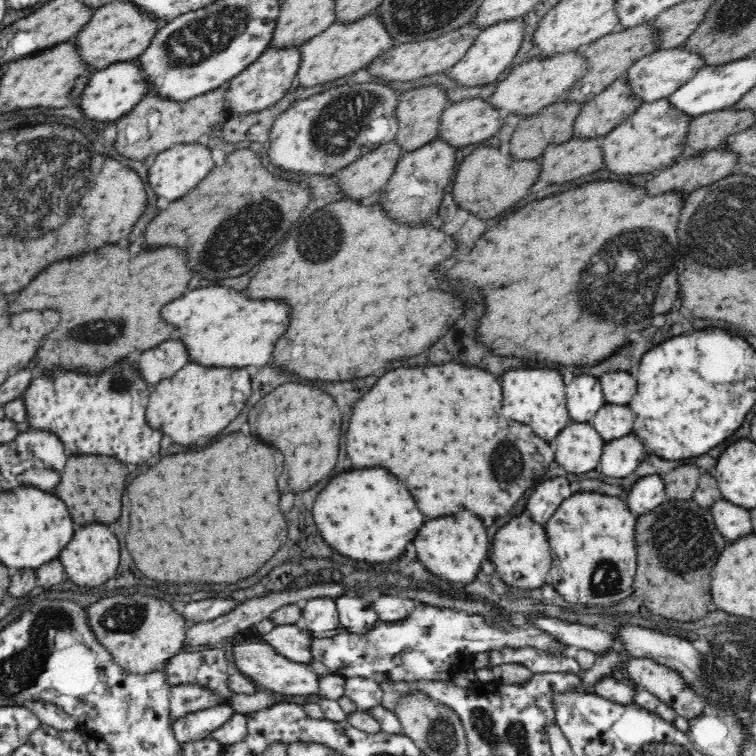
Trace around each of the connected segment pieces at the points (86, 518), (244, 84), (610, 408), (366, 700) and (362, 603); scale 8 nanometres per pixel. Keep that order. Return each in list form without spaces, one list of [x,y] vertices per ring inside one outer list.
[[[68,454],[65,468],[60,474],[60,482],[53,494],[66,504],[76,526],[94,522],[114,522],[120,518],[120,496],[124,492],[126,476],[126,464],[122,464],[116,458]]]
[[[268,47],[260,58],[247,66],[239,76],[229,81],[225,100],[227,100],[229,108],[231,108],[230,113],[248,114],[248,112],[260,112],[260,110],[272,106],[274,102],[284,98],[284,95],[296,85],[300,63],[301,51],[299,47]]]
[[[604,404],[589,422],[592,422],[604,440],[614,440],[622,438],[624,434],[630,434],[634,420],[636,414],[628,406]]]
[[[361,676],[344,677],[344,692],[356,702],[358,710],[365,712],[380,705],[384,694],[379,682]]]
[[[342,595],[335,598],[340,627],[352,634],[364,634],[374,629],[379,619],[372,604],[361,596]]]

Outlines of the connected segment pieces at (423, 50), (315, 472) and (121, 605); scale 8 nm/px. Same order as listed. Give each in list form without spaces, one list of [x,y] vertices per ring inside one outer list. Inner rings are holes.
[[[472,21],[460,28],[456,28],[436,39],[422,40],[418,42],[396,43],[390,50],[376,57],[367,67],[368,73],[384,80],[384,82],[410,82],[422,76],[430,76],[435,73],[446,73],[466,54],[472,43],[478,40],[482,26]]]
[[[294,382],[282,384],[270,394],[266,394],[250,410],[248,420],[252,434],[276,446],[284,454],[286,468],[278,478],[280,492],[308,490],[312,484],[316,484],[320,478],[332,472],[338,456],[338,440],[342,428],[340,428],[340,412],[328,392],[308,384],[294,384]],[[280,420],[282,420],[282,430],[278,428]]]
[[[140,594],[110,596],[87,608],[87,617],[96,635],[113,661],[130,674],[162,671],[169,658],[182,652],[185,646],[185,623],[180,614],[164,600],[150,598],[150,604],[138,602]],[[154,608],[154,610],[152,610]]]

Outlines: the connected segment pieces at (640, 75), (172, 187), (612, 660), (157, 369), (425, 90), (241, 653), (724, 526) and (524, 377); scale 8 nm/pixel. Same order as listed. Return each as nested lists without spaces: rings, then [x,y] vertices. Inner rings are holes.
[[[683,46],[670,49],[657,48],[654,52],[633,62],[626,77],[636,96],[640,97],[643,102],[654,102],[662,98],[669,98],[705,66],[705,58],[701,54],[690,52]]]
[[[199,143],[180,144],[160,152],[148,170],[148,182],[154,188],[154,192],[166,200],[178,200],[184,194],[188,194],[200,180],[208,176],[208,172],[214,168],[212,152]]]
[[[608,648],[604,652],[594,652],[595,660],[591,668],[582,671],[581,689],[584,691],[590,689],[594,684],[600,681],[604,676],[614,674],[615,676],[622,676],[624,673],[624,664],[626,662],[626,655],[621,654],[618,650]]]
[[[166,340],[160,346],[146,350],[138,359],[138,368],[151,387],[164,378],[174,376],[190,362],[188,352],[180,340]]]
[[[426,84],[426,86],[418,86],[418,88],[402,92],[396,107],[399,127],[394,138],[402,150],[410,152],[429,144],[432,139],[438,137],[442,113],[450,104],[447,90],[439,84]]]
[[[248,640],[231,646],[229,649],[235,670],[244,673],[250,680],[284,696],[320,695],[320,681],[310,664],[292,662],[289,658],[278,654],[272,646]]]
[[[718,500],[712,506],[712,516],[714,516],[714,522],[716,522],[720,534],[726,536],[728,544],[738,540],[740,538],[738,534],[752,534],[750,514],[748,514],[748,510],[744,510],[740,506]]]
[[[512,368],[502,376],[502,394],[502,416],[532,426],[532,430],[546,442],[556,438],[556,434],[572,421],[567,411],[565,384],[556,370]]]

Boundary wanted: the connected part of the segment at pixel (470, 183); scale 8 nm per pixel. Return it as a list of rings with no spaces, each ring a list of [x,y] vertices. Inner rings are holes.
[[[490,145],[474,150],[463,160],[458,166],[453,184],[454,200],[484,220],[498,216],[504,208],[522,200],[540,176],[540,162],[532,159],[516,160],[510,154],[502,154],[499,148],[490,148]]]

